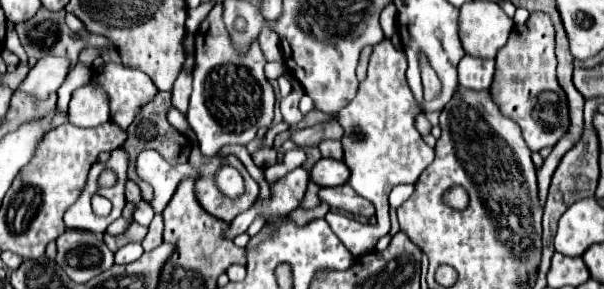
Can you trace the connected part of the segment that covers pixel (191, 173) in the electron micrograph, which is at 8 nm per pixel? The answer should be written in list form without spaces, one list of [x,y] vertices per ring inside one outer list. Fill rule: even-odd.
[[[151,149],[141,151],[137,157],[137,175],[147,181],[155,189],[155,197],[151,201],[155,213],[161,213],[163,207],[171,201],[175,195],[175,187],[183,179],[199,179],[201,171],[197,167],[191,166],[188,162],[171,167],[159,153],[153,153]]]

